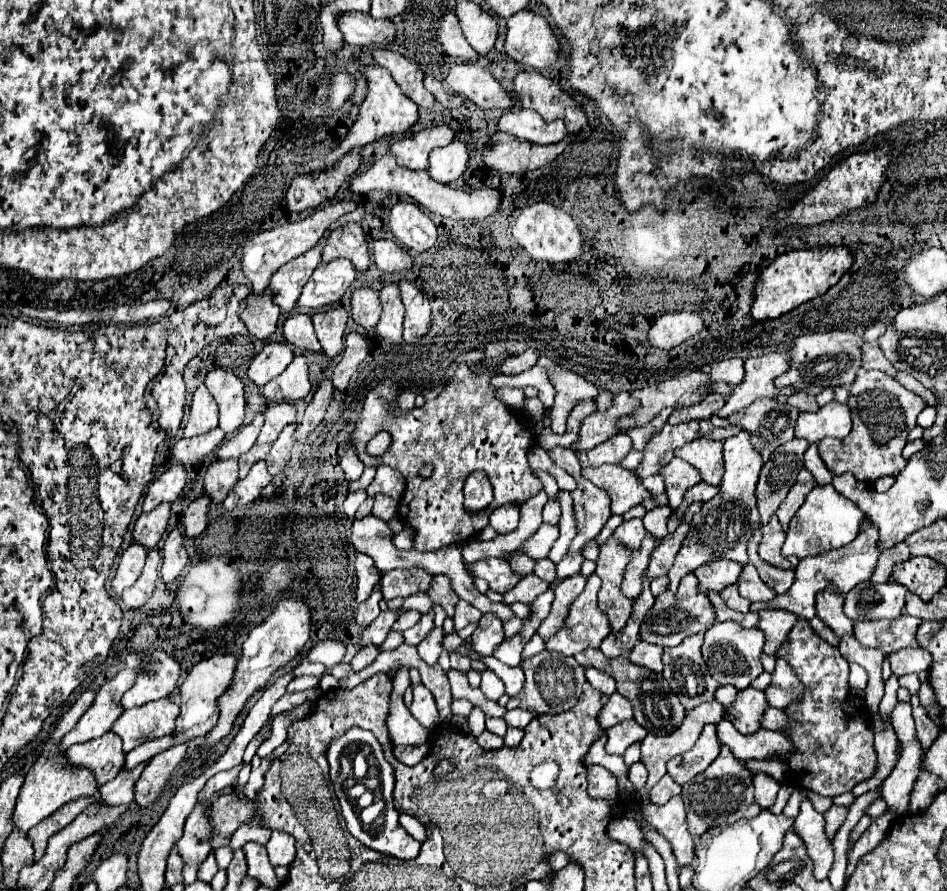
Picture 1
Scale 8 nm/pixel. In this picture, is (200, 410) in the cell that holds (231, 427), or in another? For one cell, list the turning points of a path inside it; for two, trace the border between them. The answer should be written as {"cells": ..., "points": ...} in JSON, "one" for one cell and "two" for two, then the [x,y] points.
{"cells":"two","points":[[204,384],[205,387],[207,387],[208,392],[211,392],[211,395],[215,398],[216,404],[218,405],[218,426]]}

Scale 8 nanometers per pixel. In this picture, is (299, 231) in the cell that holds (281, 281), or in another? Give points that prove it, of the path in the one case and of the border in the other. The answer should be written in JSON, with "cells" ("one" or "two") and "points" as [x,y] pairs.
{"cells":"two","points":[[268,288],[269,281],[277,269],[280,269],[291,259],[295,259],[295,257],[299,257],[299,255],[309,251],[327,233]]}

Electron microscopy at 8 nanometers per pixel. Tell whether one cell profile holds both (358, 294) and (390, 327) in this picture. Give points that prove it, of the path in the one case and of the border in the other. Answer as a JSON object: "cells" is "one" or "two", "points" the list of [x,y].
{"cells":"two","points":[[373,332],[374,328],[377,326],[377,323],[379,322],[382,311],[379,292]]}

